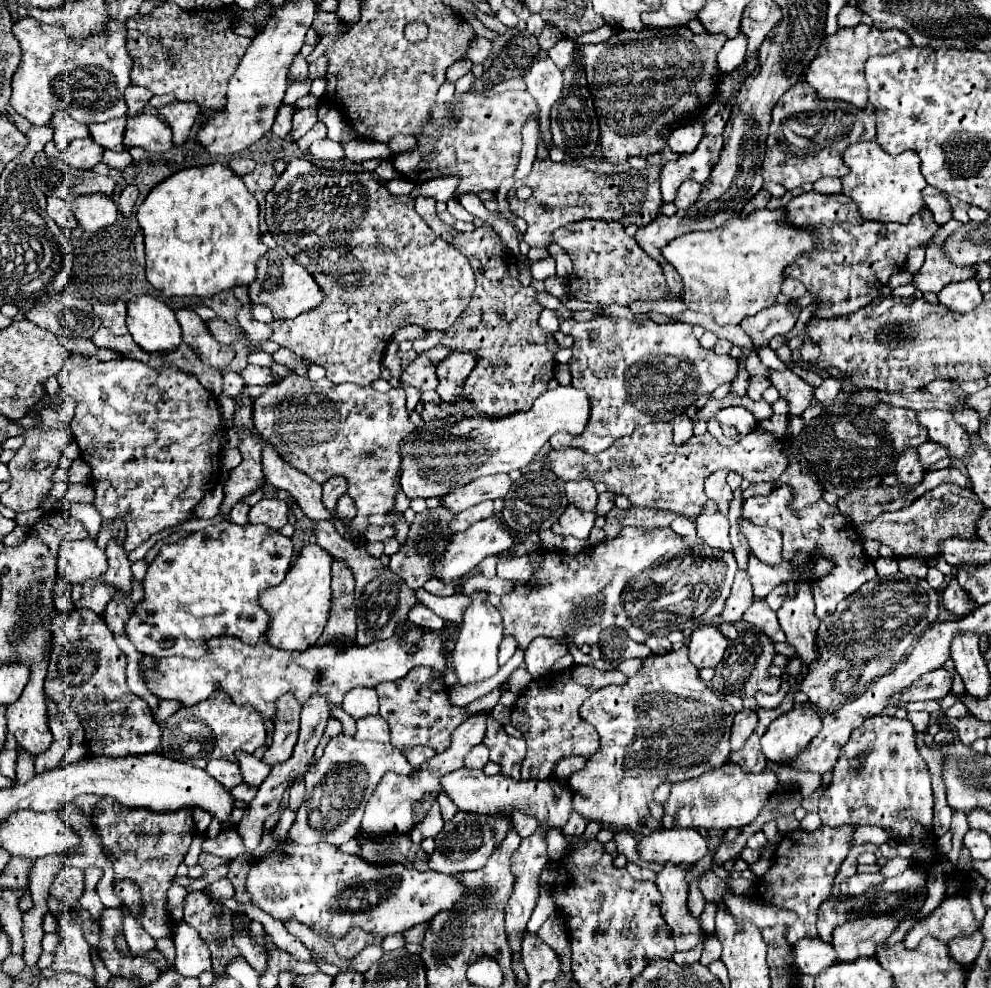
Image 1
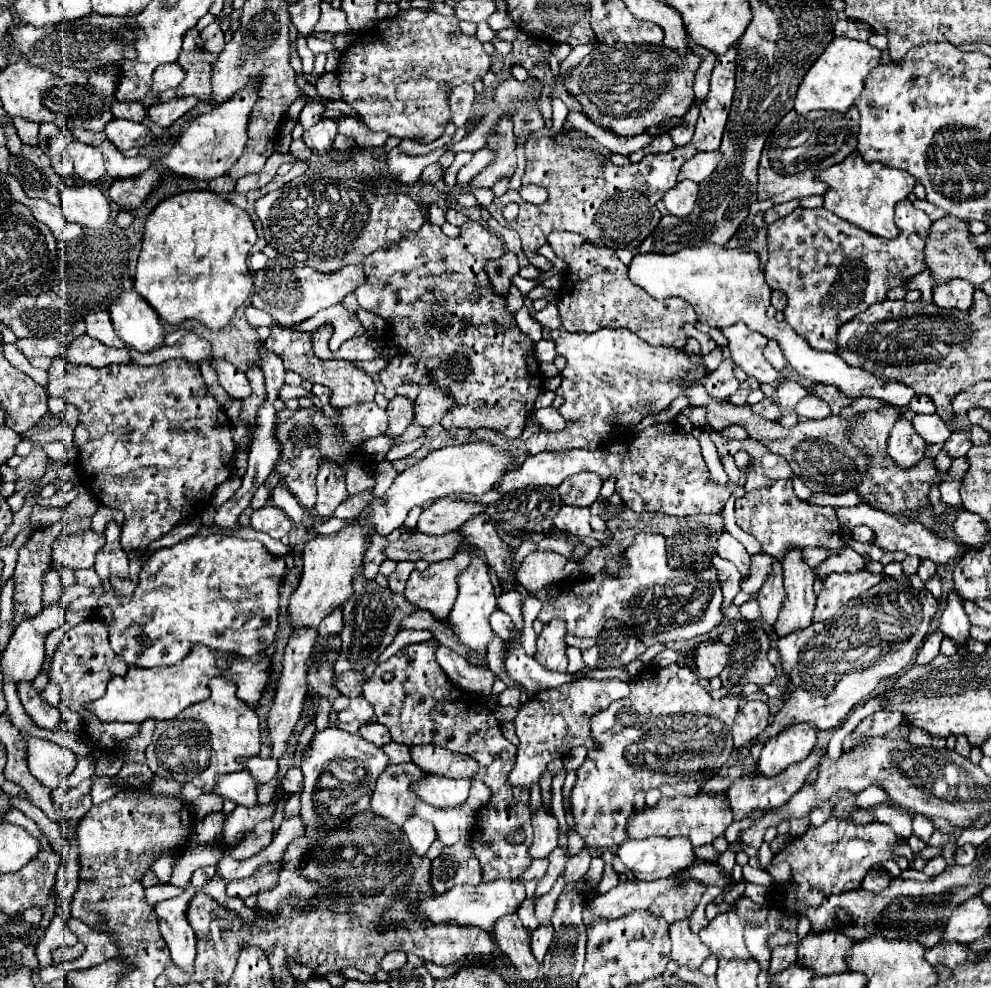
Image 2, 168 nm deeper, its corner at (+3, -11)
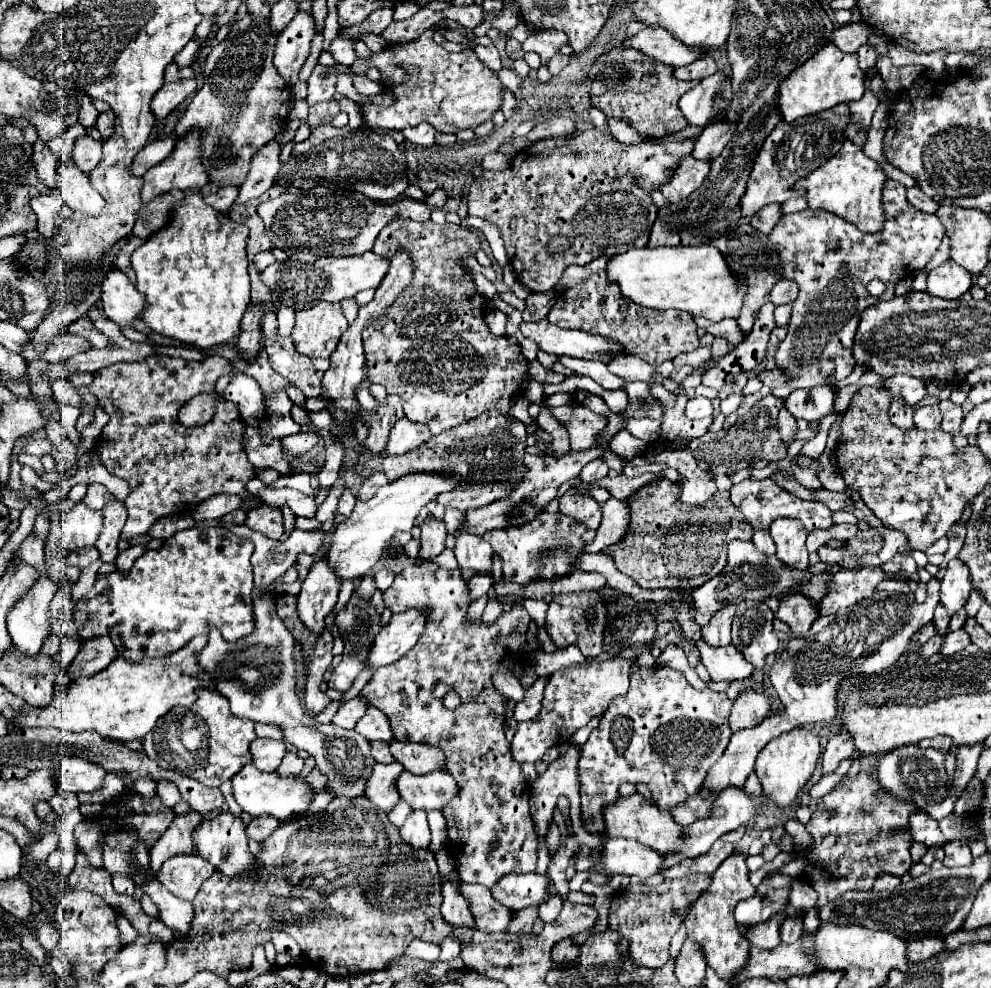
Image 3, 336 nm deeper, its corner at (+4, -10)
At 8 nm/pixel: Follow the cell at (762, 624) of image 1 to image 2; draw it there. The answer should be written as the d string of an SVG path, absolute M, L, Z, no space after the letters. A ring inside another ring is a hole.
M906 586L906 590L896 590L894 596L884 598L884 602L880 606L874 606L874 604L872 606L870 604L868 606L866 604L844 606L830 620L812 622L808 628L780 638L778 640L778 652L782 656L782 670L796 688L790 692L790 696L784 702L784 706L780 708L780 712L774 716L774 722L768 724L768 728L756 740L750 740L748 744L744 744L740 748L734 748L732 758L744 760L744 756L750 754L754 744L766 744L770 738L780 734L784 728L800 724L800 722L812 724L818 730L838 728L846 720L848 712L860 700L864 700L866 696L870 696L874 692L874 688L880 684L880 680L902 672L910 664L912 654L920 648L922 640L930 632L930 620L934 618L936 610L938 610L938 602L930 590L922 588L920 592L916 592L910 586ZM872 620L878 622L878 628L866 628Z

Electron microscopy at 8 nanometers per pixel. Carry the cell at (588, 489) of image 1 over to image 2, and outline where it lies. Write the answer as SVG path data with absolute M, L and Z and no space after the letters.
M582 472L564 480L564 484L558 486L558 492L564 504L586 508L592 506L592 502L600 496L600 488L602 488L600 476L596 476L594 472Z

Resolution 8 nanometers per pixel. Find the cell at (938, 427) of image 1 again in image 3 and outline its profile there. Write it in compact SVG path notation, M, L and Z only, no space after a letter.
M937 405L929 407L917 407L913 415L917 429L941 429L941 413Z

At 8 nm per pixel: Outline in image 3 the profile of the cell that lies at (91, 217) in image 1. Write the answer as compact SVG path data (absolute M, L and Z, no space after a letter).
M65 161L59 165L59 183L57 189L61 191L63 201L73 211L83 211L97 215L103 209L103 195L95 191L89 183L89 175L79 171L73 161Z

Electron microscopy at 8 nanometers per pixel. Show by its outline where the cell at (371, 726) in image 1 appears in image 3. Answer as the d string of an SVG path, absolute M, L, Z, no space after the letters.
M369 707L369 711L365 713L363 719L359 719L359 723L355 725L355 731L359 735L363 735L367 741L391 741L393 739L393 731L389 727L389 719L377 711L375 707Z

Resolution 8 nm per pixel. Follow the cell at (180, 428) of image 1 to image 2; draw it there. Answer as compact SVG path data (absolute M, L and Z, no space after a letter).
M62 358L52 362L50 396L62 396L80 410L74 442L80 450L80 472L88 482L88 490L106 506L124 512L122 548L146 552L152 540L170 532L186 516L198 516L210 502L216 486L232 474L232 456L236 444L232 440L232 424L204 382L198 364L174 358L158 366L112 364L104 368L74 365Z

